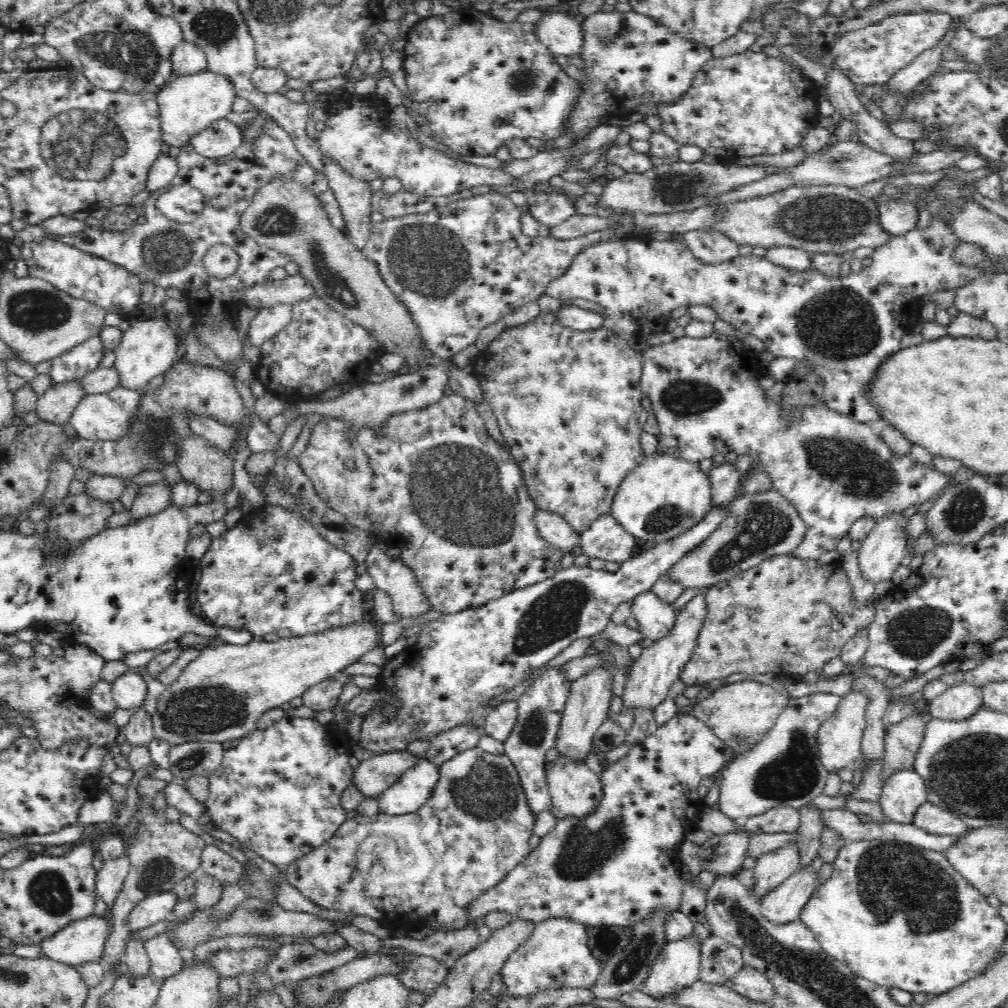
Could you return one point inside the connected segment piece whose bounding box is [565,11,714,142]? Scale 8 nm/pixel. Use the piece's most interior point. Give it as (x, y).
(629, 54)

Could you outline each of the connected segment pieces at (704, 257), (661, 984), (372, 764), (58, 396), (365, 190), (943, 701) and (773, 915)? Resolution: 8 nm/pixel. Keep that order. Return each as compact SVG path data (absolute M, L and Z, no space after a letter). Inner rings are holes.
M693 230L685 232L682 238L697 260L705 266L718 266L739 255L738 245L734 241L714 231Z
M693 935L677 942L669 942L660 956L650 966L650 971L641 992L653 999L664 999L674 1003L674 999L681 999L699 981L699 961L701 944Z
M404 752L390 755L372 756L353 768L350 786L362 795L362 798L377 799L381 792L393 784L414 764L414 757Z
M79 380L57 384L56 387L50 387L42 395L37 396L34 410L39 420L60 426L66 425L74 406L84 395Z
M325 158L325 169L327 181L335 192L343 212L346 222L344 231L349 243L354 249L362 250L369 239L366 227L362 226L362 220L366 220L366 212L370 212L370 198L373 191L369 183L350 178L338 164L330 162L328 158Z
M965 682L929 700L931 718L945 721L969 719L982 708L983 689Z
M798 869L760 902L760 913L766 921L782 926L801 918L802 909L813 895L815 871Z

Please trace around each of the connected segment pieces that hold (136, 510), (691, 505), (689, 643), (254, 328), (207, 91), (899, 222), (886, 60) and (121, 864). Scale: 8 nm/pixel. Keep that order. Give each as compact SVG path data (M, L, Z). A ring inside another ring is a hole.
M161 484L141 486L136 499L128 508L130 523L163 512L169 506L170 490L171 488L163 488Z
M647 454L645 460L619 484L609 515L638 543L645 544L648 541L656 544L668 542L668 540L684 535L690 531L690 528L703 522L703 517L707 514L708 508L709 484L707 478L699 470L696 463L680 460L672 455Z
M698 592L688 604L677 614L673 633L659 640L650 647L644 648L642 654L632 662L630 674L625 682L622 700L622 711L635 715L636 711L650 710L654 712L666 699L672 696L673 684L681 678L682 669L692 656L695 637L705 612L705 594Z
M276 302L261 307L249 324L249 340L257 347L263 342L272 340L278 332L286 328L293 317L292 302Z
M208 70L199 75L177 78L168 86L162 86L156 92L160 111L160 139L162 139L162 143L168 144L170 147L176 146L176 148L186 146L202 130L220 118L225 118L231 112L234 97L230 81L220 75L212 75Z
M900 199L882 202L879 205L879 216L884 227L896 235L916 228L920 214L914 201Z
M937 11L893 13L869 26L834 35L829 52L855 84L887 82L902 68L910 66L924 50L936 46L949 28L951 18Z
M126 852L116 860L105 861L104 866L97 872L95 889L100 900L113 908L120 894L130 863L126 860Z

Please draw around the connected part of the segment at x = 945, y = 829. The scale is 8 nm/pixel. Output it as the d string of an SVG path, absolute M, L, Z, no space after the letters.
M926 801L916 811L913 824L923 828L930 834L949 834L950 836L964 835L967 825L962 819L954 816L947 810L942 810L940 806Z

